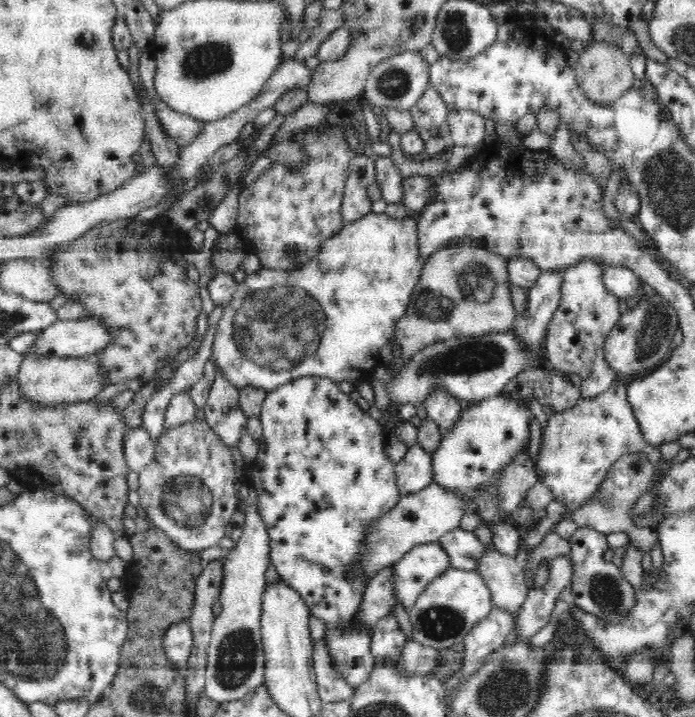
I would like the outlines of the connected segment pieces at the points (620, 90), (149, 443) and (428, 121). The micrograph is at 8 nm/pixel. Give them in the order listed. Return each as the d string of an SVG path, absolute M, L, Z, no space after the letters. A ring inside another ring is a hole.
M595 42L580 52L575 77L582 94L600 106L612 106L614 100L623 96L626 90L634 86L635 76L630 68L630 58L617 46L605 42Z
M143 426L133 430L127 428L127 434L125 435L124 442L124 458L130 470L138 473L140 470L142 470L142 468L144 468L144 466L147 466L147 464L150 463L150 460L154 458L155 444L158 442L158 440L160 440L160 438L158 438L156 441L150 438L148 431L146 431Z
M431 84L409 111L416 128L426 128L434 137L438 136L438 127L442 122L446 122L449 115L442 95Z

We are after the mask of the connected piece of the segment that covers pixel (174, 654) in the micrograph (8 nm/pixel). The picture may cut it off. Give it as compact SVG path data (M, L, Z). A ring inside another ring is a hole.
M189 619L180 620L166 632L163 639L165 655L174 669L186 669L193 646Z

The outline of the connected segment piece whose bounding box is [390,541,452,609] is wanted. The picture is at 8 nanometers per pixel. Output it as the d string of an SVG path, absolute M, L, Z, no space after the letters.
M438 541L428 542L408 550L394 562L394 597L406 609L426 590L426 586L452 567L450 555Z

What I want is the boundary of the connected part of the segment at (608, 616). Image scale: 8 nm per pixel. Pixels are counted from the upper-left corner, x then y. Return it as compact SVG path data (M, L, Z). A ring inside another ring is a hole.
M578 527L568 539L570 541L568 557L572 559L570 585L574 606L593 614L600 620L612 623L621 623L627 619L637 599L635 587L624 578L620 567L604 560L603 554L609 550L606 535L593 528Z

